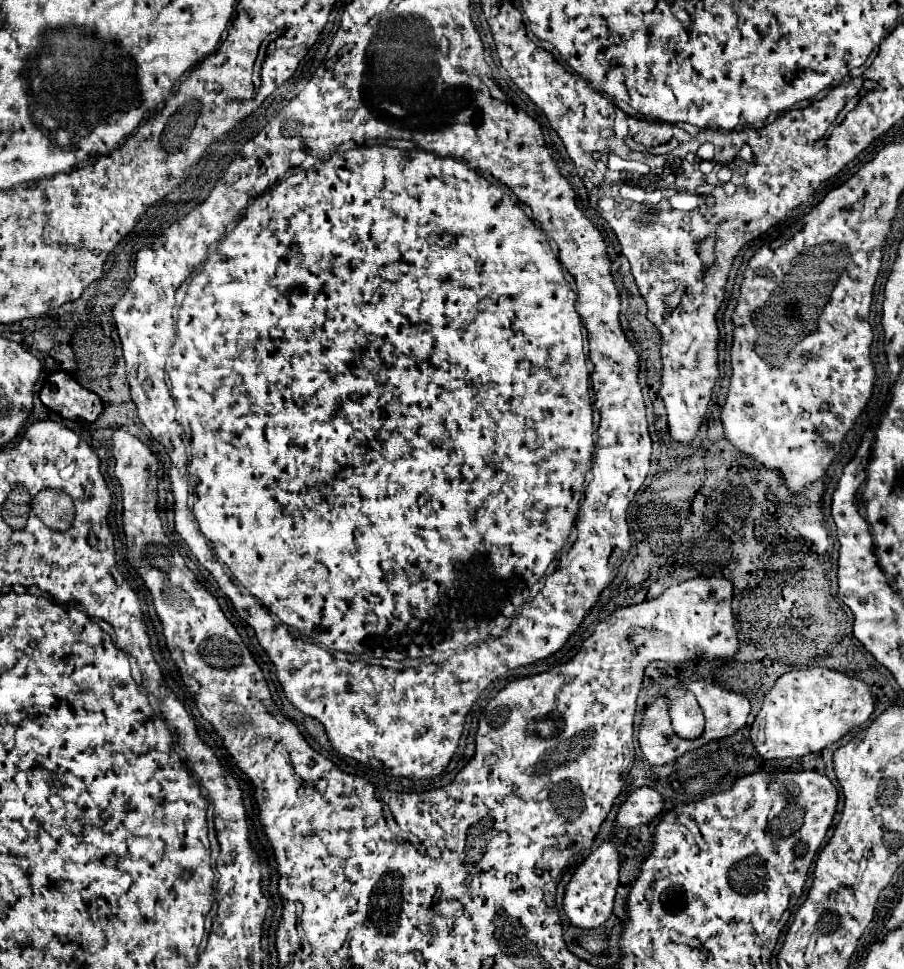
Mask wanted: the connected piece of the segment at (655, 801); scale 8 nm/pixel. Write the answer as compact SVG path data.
M641 787L629 795L617 815L617 825L633 827L648 824L663 811L665 797L651 787Z

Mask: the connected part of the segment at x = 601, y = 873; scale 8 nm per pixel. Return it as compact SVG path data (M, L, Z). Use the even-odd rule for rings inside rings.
M611 841L599 845L575 871L565 889L565 913L577 927L597 929L611 915L615 889L619 885L620 856Z

